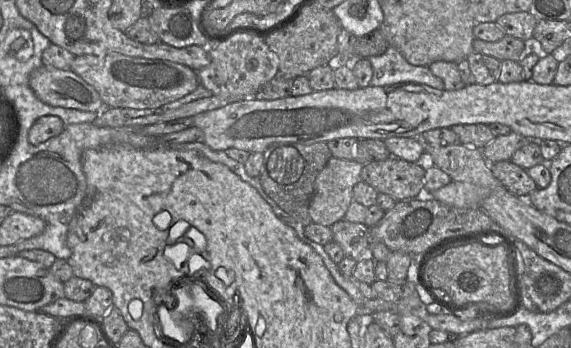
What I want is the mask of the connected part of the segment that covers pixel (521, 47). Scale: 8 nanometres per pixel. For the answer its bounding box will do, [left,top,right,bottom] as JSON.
[472,35,530,62]

